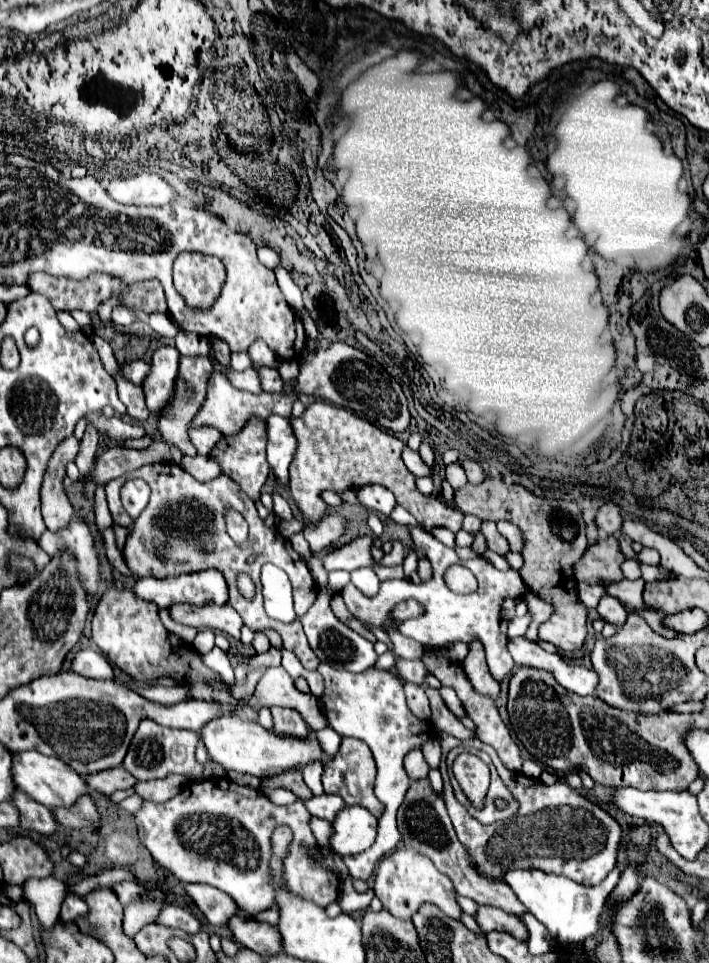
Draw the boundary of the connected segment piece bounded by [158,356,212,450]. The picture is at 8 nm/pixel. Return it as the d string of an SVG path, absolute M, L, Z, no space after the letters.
M180 356L180 366L178 366L178 378L174 382L174 394L170 398L170 404L166 406L164 414L160 414L158 418L158 430L162 440L168 446L176 446L178 450L186 450L186 426L190 424L190 420L198 414L202 402L206 400L206 386L208 386L208 378L212 374L212 364L208 358L186 358Z

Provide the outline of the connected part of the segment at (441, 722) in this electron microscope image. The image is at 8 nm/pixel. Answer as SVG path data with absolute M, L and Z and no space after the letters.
M426 688L426 696L428 696L430 708L432 708L432 718L430 720L432 720L432 724L438 730L442 730L446 734L452 734L452 736L456 736L460 740L474 738L474 732L468 730L468 728L464 728L464 724L454 714L450 714L450 710L442 702L442 698L440 698L440 694L438 694L436 688Z

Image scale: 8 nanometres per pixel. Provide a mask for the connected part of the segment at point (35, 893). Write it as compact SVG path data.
M48 876L48 878L32 878L24 886L24 898L30 900L36 908L36 916L44 928L52 928L58 920L60 904L66 898L66 884Z

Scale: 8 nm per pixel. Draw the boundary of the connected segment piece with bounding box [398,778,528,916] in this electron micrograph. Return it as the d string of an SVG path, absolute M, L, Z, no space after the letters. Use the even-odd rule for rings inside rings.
M428 778L414 780L410 784L406 798L398 808L398 830L402 834L404 844L414 848L414 850L422 850L422 854L426 854L434 862L434 866L452 880L452 884L460 896L472 898L480 906L500 908L508 914L520 916L520 914L528 912L526 906L516 898L516 894L512 892L512 888L508 884L492 882L490 878L482 878L482 874L478 874L478 868L470 864L470 856L466 854L466 848L458 842L458 838L454 834L454 828L452 828L452 822L448 818L444 800L434 792Z

